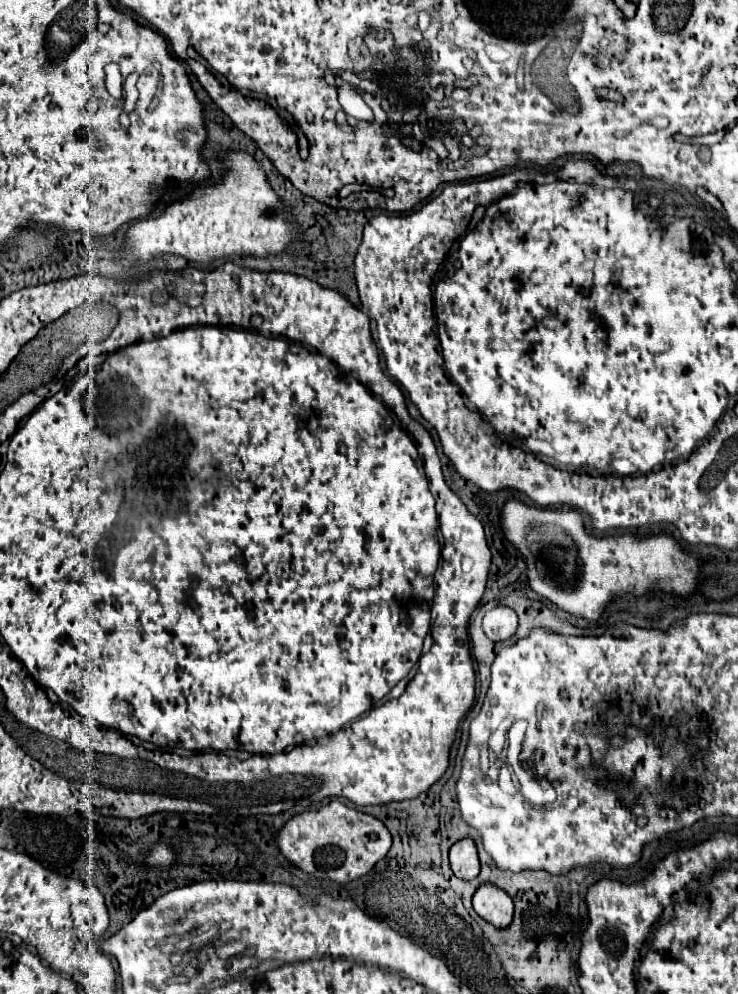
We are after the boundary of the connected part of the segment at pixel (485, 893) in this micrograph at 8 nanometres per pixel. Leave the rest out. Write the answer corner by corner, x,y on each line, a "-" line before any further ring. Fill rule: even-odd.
485,883
477,889
477,893
473,895
473,909
481,919
491,923
493,927
503,929
511,925
513,901
507,893
503,893
491,883

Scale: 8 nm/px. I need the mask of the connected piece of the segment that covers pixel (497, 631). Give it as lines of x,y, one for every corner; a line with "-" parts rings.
493,607
483,617
483,631
491,641
505,641
517,631
517,613
509,607

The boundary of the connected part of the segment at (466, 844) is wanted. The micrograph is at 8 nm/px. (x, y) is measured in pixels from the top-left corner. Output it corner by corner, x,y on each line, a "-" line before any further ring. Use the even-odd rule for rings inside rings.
471,839
457,841
449,851
449,861
455,877
463,881
471,881
479,875
479,857

